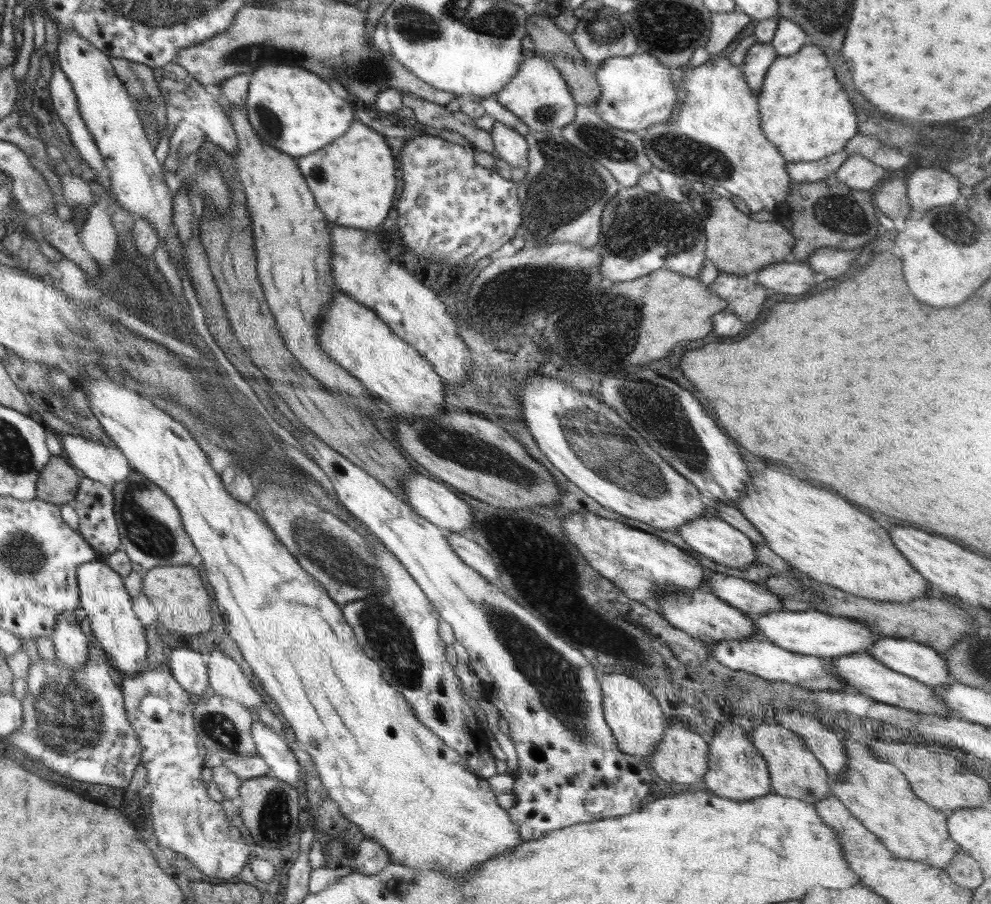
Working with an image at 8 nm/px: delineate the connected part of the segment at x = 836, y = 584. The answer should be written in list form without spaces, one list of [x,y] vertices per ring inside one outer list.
[[[774,468],[756,472],[746,488],[734,506],[763,534],[769,550],[798,572],[820,584],[882,602],[910,602],[930,595],[929,582],[898,554],[888,532],[844,498]]]

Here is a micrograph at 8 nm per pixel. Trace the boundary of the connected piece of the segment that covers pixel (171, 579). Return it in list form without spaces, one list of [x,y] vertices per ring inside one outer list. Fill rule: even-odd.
[[[192,565],[157,566],[142,572],[143,593],[156,610],[158,622],[171,632],[204,634],[212,628],[210,598],[202,585],[199,571]]]

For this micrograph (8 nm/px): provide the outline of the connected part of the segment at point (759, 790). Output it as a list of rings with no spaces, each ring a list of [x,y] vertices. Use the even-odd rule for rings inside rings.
[[[732,720],[720,723],[720,730],[709,742],[708,768],[702,777],[708,790],[734,801],[749,801],[767,795],[771,790],[771,778],[767,762],[761,752],[750,742],[740,726]]]

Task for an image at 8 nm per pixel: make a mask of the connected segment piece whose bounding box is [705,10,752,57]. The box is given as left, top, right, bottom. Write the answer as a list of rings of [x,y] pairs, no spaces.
[[[741,10],[727,13],[711,13],[711,33],[706,43],[706,50],[712,57],[719,57],[722,50],[732,42],[752,18]]]

